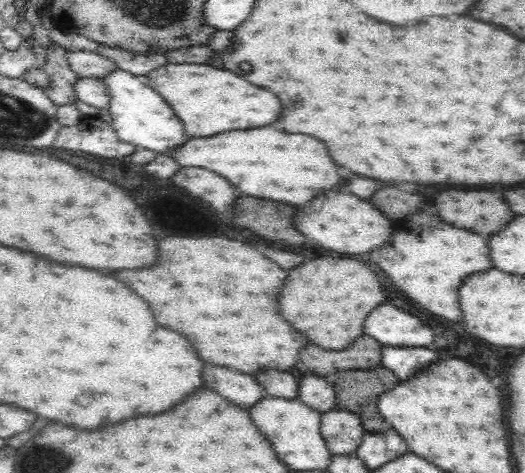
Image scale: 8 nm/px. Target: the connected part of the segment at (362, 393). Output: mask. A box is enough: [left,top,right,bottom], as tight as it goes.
[329,364,397,433]

